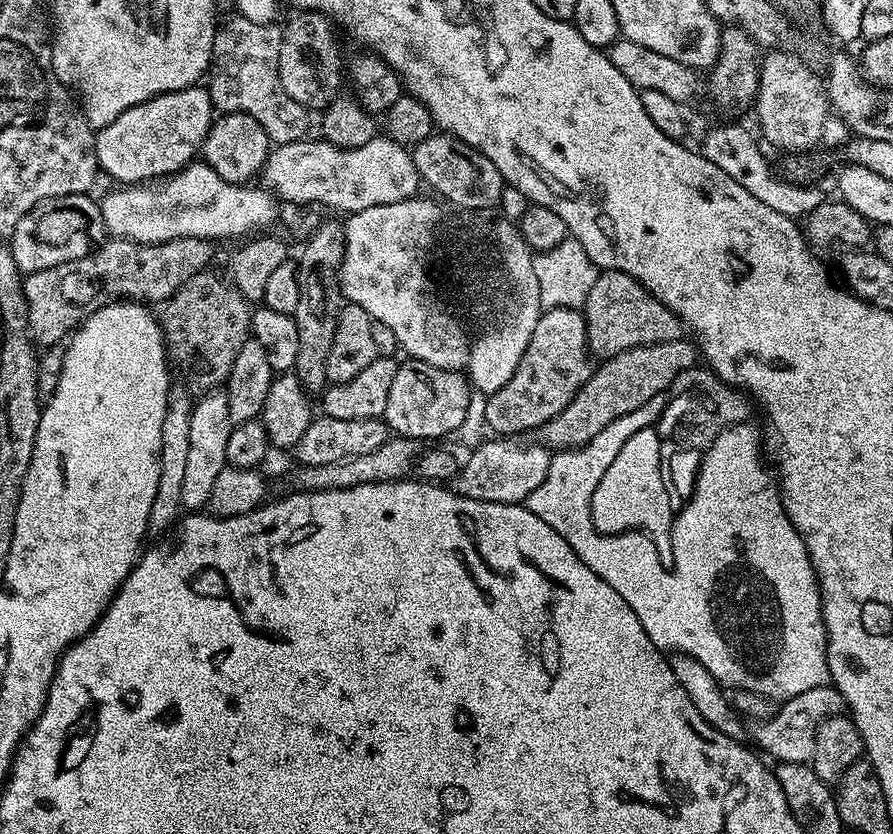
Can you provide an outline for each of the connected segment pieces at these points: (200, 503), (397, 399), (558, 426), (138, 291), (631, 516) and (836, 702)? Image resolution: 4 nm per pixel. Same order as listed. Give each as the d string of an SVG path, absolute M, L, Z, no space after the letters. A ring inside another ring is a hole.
M208 390L205 396L195 401L192 406L192 417L190 418L190 450L186 461L186 475L182 477L182 505L188 510L200 510L207 505L210 498L210 489L214 487L214 481L218 474L228 464L226 458L226 445L230 442L230 434L234 425L230 422L230 402L228 393L224 390Z
M421 360L405 361L394 374L382 417L384 423L395 435L421 442L436 442L439 436L459 433L462 422L466 422L466 410L474 391L467 375L463 371L442 370Z
M688 338L638 346L634 350L611 356L593 371L592 377L582 386L582 390L574 394L570 406L566 406L560 416L550 418L538 429L539 439L552 450L580 448L590 442L594 434L599 434L605 426L610 426L614 418L622 418L622 414L638 410L642 402L650 402L650 398L667 393L672 383L687 368L693 367L697 360L698 349Z
M108 238L74 262L29 272L22 280L28 303L28 331L37 345L49 346L61 343L64 335L67 337L107 304L169 300L186 278L194 278L211 265L208 263L216 248L213 241L202 238L174 238L161 244Z
M653 427L643 428L626 440L594 490L591 520L597 530L608 535L626 531L641 531L648 535L658 550L659 560L669 568L673 564L672 532L676 512L672 508L672 492L664 473L662 447L659 431Z
M825 686L814 690L806 690L806 694L798 694L794 698L783 701L773 711L769 719L761 719L755 725L757 728L753 732L751 729L750 736L756 739L757 745L755 744L755 747L765 757L773 756L773 761L782 764L786 762L807 764L816 752L816 731L818 726L826 718L841 715L845 708L844 699L837 688Z

